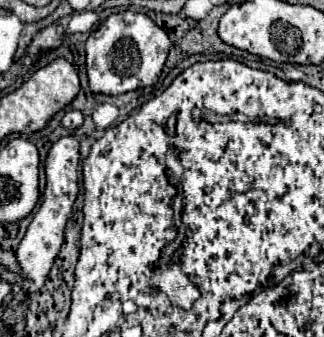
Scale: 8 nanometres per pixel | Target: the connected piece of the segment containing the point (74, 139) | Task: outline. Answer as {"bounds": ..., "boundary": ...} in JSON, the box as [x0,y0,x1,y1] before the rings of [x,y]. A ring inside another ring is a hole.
{"bounds":[16,136,80,292],"boundary":[[[62,136],[58,142],[52,144],[52,148],[48,150],[46,156],[46,188],[42,194],[42,204],[38,208],[38,212],[34,214],[26,236],[22,238],[18,250],[16,250],[16,258],[22,266],[22,270],[26,272],[26,276],[32,280],[30,284],[30,292],[38,292],[46,278],[48,272],[52,268],[52,262],[64,242],[64,226],[66,220],[72,214],[72,206],[74,200],[78,196],[78,160],[80,160],[80,140],[78,136]]]}

